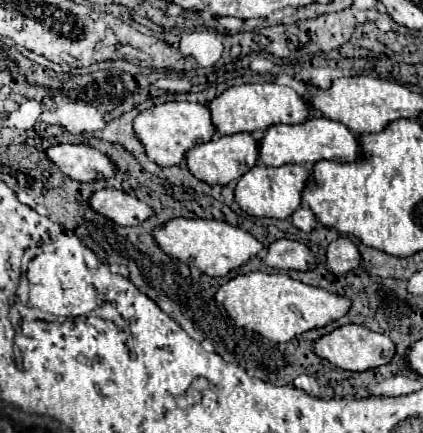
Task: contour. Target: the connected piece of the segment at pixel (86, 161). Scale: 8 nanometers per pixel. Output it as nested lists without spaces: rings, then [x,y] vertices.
[[[56,143],[48,147],[46,155],[60,171],[64,171],[74,181],[92,183],[98,179],[110,179],[116,171],[110,159],[90,145]]]

